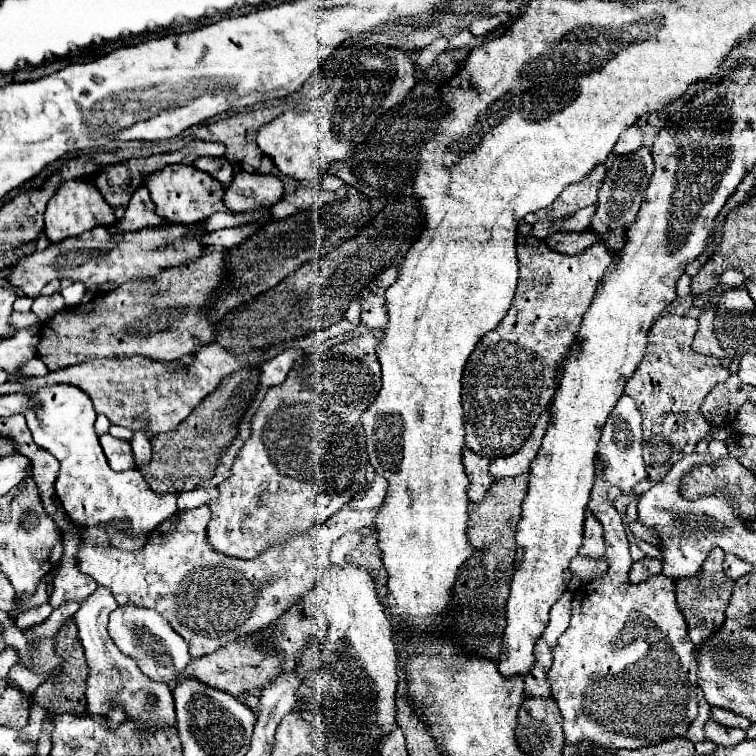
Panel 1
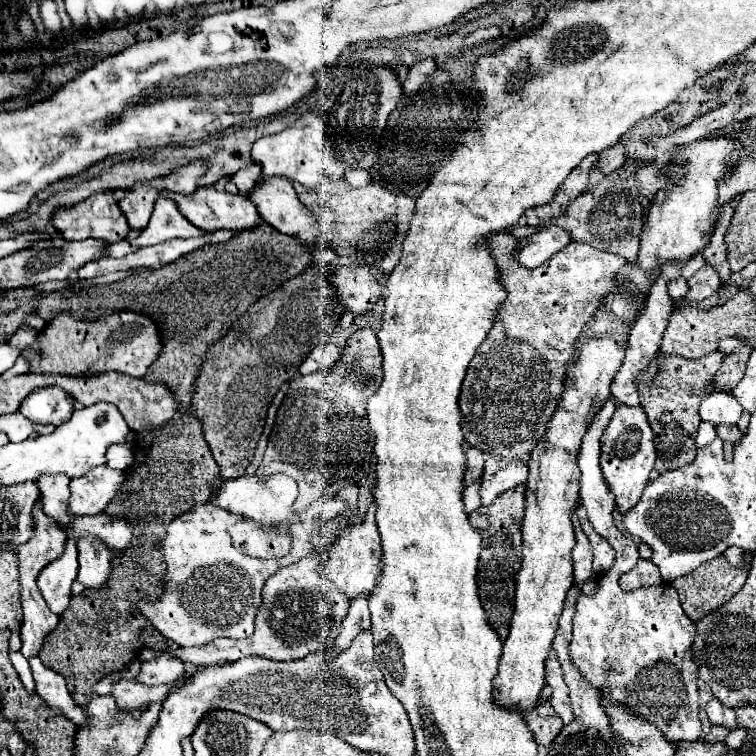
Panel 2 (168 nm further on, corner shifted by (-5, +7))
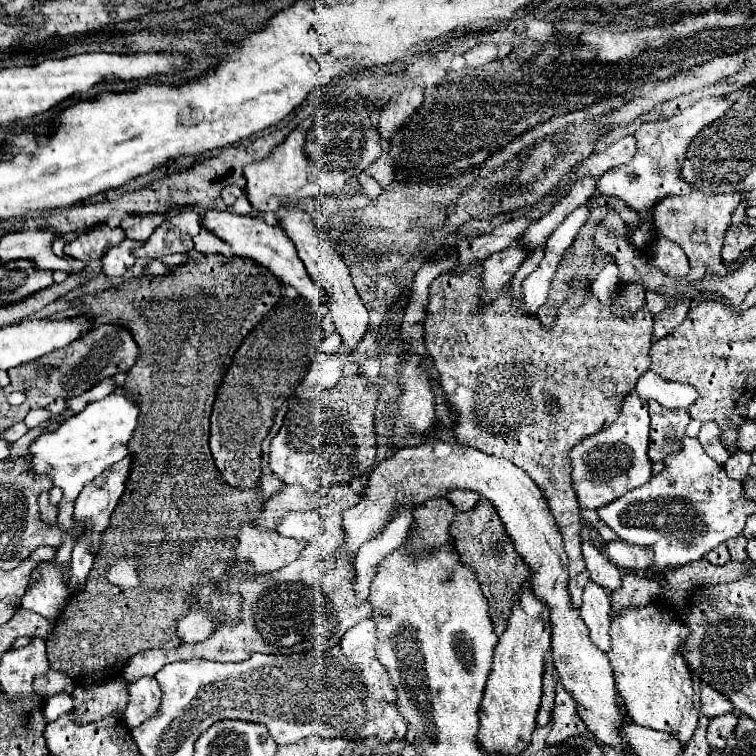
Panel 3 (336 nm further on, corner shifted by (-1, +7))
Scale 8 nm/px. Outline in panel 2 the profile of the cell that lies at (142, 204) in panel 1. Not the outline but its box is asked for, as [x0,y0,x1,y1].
[130,198,204,248]

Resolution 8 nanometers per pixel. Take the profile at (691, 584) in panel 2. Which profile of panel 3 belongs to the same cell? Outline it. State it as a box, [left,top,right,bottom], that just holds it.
[726,534,748,560]

